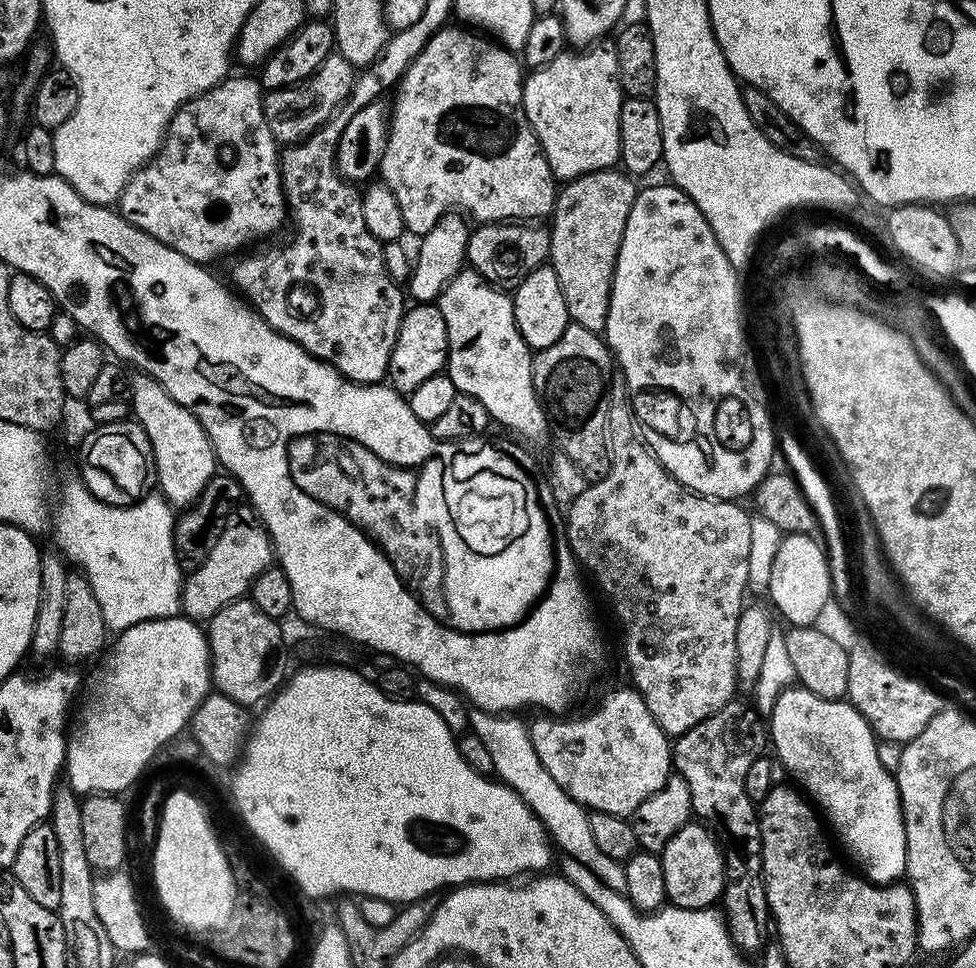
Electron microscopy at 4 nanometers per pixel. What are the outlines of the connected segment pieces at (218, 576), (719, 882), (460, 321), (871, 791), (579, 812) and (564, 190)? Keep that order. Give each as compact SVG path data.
M248 506L237 507L225 517L224 528L215 540L208 558L192 573L185 577L181 587L181 613L191 620L206 622L230 601L241 599L256 579L257 574L267 569L274 560L271 540L268 533L260 525L255 512Z
M690 822L682 826L658 855L662 862L662 878L666 881L667 903L671 907L686 910L710 908L723 897L724 850L707 824Z
M463 270L453 278L452 281L445 286L441 291L438 299L438 307L442 318L446 322L446 334L448 335L448 363L446 365L446 375L454 382L457 393L473 396L482 406L489 412L491 419L496 424L500 423L502 427L509 428L512 432L517 432L520 436L525 436L528 440L536 440L540 435L549 431L550 425L548 417L544 414L544 407L540 405L538 394L534 390L534 382L532 381L532 358L534 355L533 349L528 347L528 344L522 338L522 334L516 325L514 318L514 306L512 305L512 297L507 291L501 290L495 284L486 282L484 277L475 270Z
M790 686L780 692L772 707L768 730L781 762L814 796L813 801L826 809L831 824L862 866L865 877L881 886L903 879L907 873L906 834L897 782L895 775L882 766L877 737L864 716L846 700L828 700L802 687Z
M477 709L472 715L473 733L477 734L488 753L492 758L493 773L497 779L509 788L515 790L520 798L547 829L549 837L555 847L563 855L572 856L576 861L581 862L587 869L598 874L598 878L605 882L612 890L627 893L626 874L623 865L612 858L607 857L599 849L594 841L594 834L590 831L590 824L587 809L570 798L550 773L546 771L537 751L534 750L531 733L529 729L512 714L495 714Z
M623 170L591 172L567 181L559 189L556 207L550 213L548 260L558 274L568 319L591 332L603 333L606 326L618 250L637 191L637 181Z

